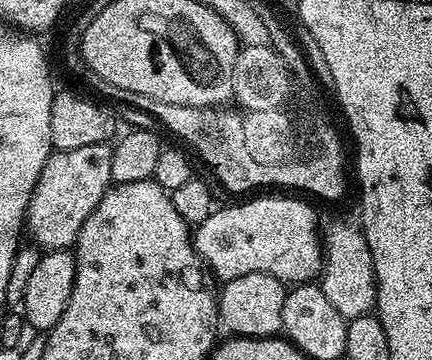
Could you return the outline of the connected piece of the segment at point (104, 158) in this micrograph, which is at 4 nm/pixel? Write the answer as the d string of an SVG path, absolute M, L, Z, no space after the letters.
M91 145L90 147L74 147L53 152L42 167L38 181L28 204L26 233L41 250L66 249L75 246L78 235L82 231L82 223L98 207L110 186L113 184L110 175L110 159L112 145Z

